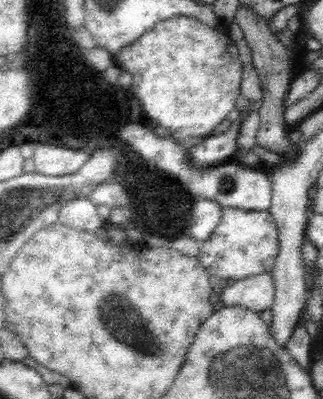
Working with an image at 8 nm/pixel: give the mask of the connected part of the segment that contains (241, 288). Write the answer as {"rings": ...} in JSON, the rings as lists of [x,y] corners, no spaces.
{"rings":[[[270,271],[235,280],[232,286],[224,285],[220,300],[224,306],[244,306],[261,313],[273,306],[274,292],[274,279]]]}

